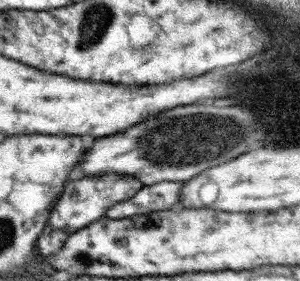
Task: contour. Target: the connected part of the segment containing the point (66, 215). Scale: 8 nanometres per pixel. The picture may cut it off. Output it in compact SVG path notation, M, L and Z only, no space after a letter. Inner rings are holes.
M113 172L96 176L96 178L82 178L82 180L74 180L74 182L66 181L58 200L48 213L46 225L50 230L61 230L68 234L76 232L79 228L84 228L96 219L104 217L106 209L116 202L122 202L134 196L134 193L142 187L143 184L139 180Z

